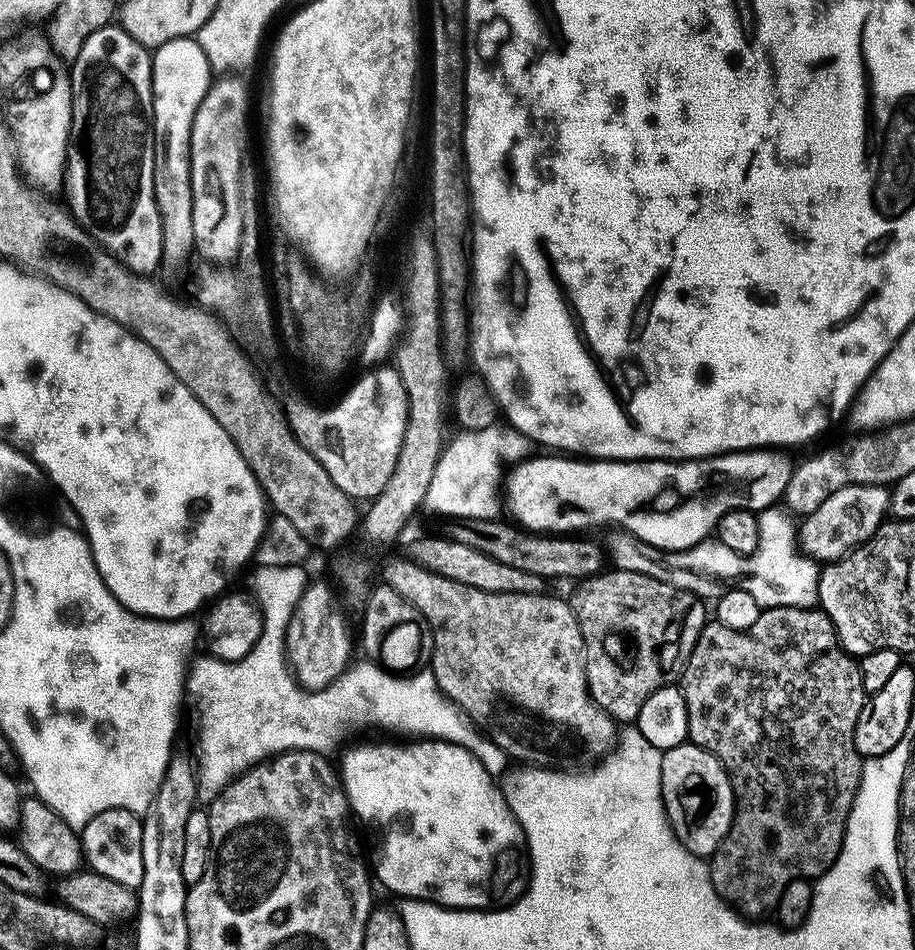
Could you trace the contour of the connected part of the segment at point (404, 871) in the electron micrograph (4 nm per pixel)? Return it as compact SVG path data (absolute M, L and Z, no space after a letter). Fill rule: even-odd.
M412 738L409 744L360 744L357 748L352 748L344 756L344 772L342 768L342 783L344 794L348 798L348 807L353 813L356 812L368 824L373 824L376 828L384 831L384 841L380 844L380 857L374 864L374 876L380 880L392 892L397 892L400 898L411 898L413 900L423 900L439 904L445 908L457 910L484 910L489 907L491 900L496 900L500 895L505 896L505 901L515 902L524 895L526 887L525 877L516 876L512 884L503 888L500 884L488 884L488 879L492 876L492 856L500 856L511 844L521 843L522 829L516 815L512 813L512 807L508 805L505 793L500 793L497 781L478 762L478 758L472 752L467 752L462 746L451 744L445 740L434 740L431 738Z

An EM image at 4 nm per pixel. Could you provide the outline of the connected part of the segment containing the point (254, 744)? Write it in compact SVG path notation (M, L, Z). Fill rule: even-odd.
M268 618L268 624L263 624L258 641L251 647L249 654L240 660L220 660L210 654L193 659L190 671L186 676L186 692L196 699L196 708L200 711L200 749L194 755L196 769L196 798L200 802L211 802L219 796L226 785L241 776L243 772L254 765L279 756L281 752L307 750L328 754L336 742L343 736L348 723L356 716L356 711L367 705L368 699L356 686L357 673L345 671L343 677L335 680L320 692L310 692L301 688L291 671L288 671L285 634L288 625L284 618Z

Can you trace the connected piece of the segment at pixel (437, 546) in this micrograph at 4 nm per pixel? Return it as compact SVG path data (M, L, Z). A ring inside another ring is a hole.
M424 536L413 542L410 556L424 568L442 574L444 578L474 586L474 590L486 590L490 594L538 594L546 588L544 577L526 574L526 570L518 570L515 566L506 566L506 562L490 558L490 554L482 554L482 550L470 546L463 538L446 540L442 536Z

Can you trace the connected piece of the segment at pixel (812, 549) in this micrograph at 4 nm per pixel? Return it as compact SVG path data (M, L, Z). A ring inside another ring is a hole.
M851 484L834 490L818 510L803 517L798 536L807 555L817 562L831 562L868 540L885 523L890 512L890 492L883 484Z

